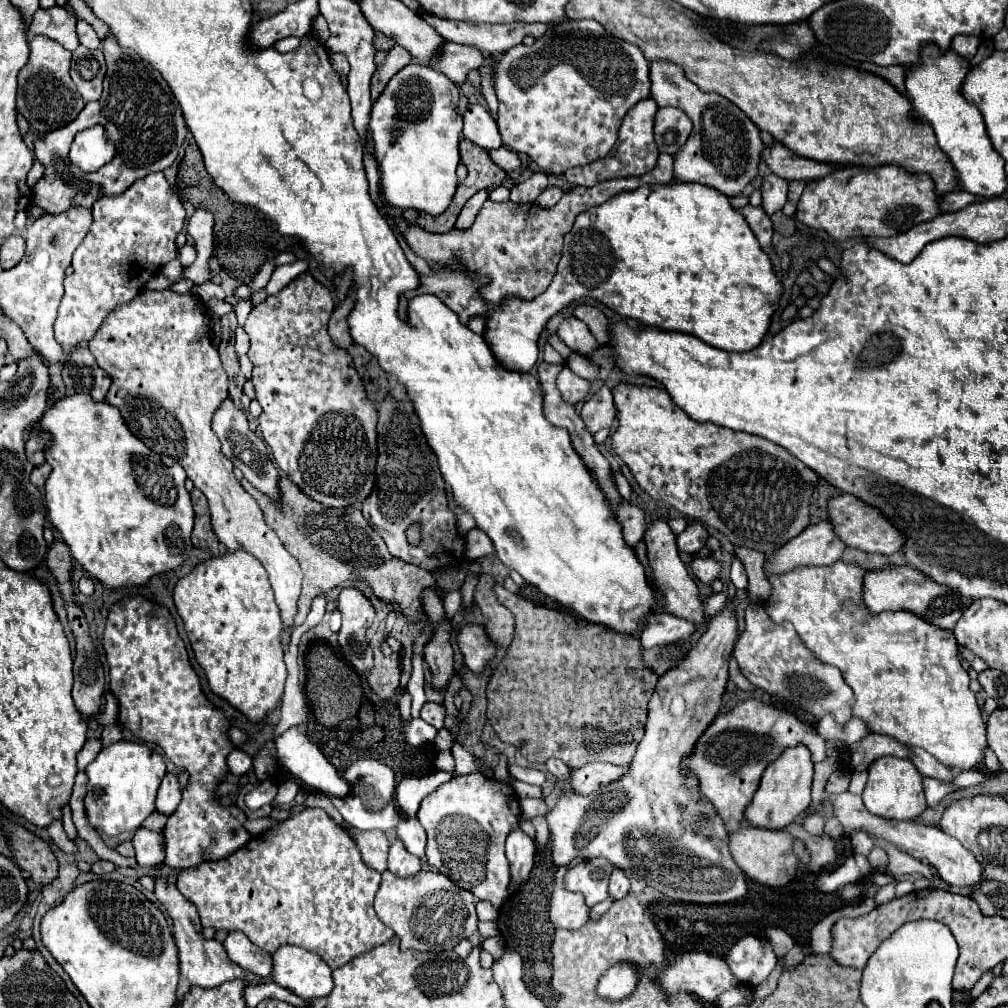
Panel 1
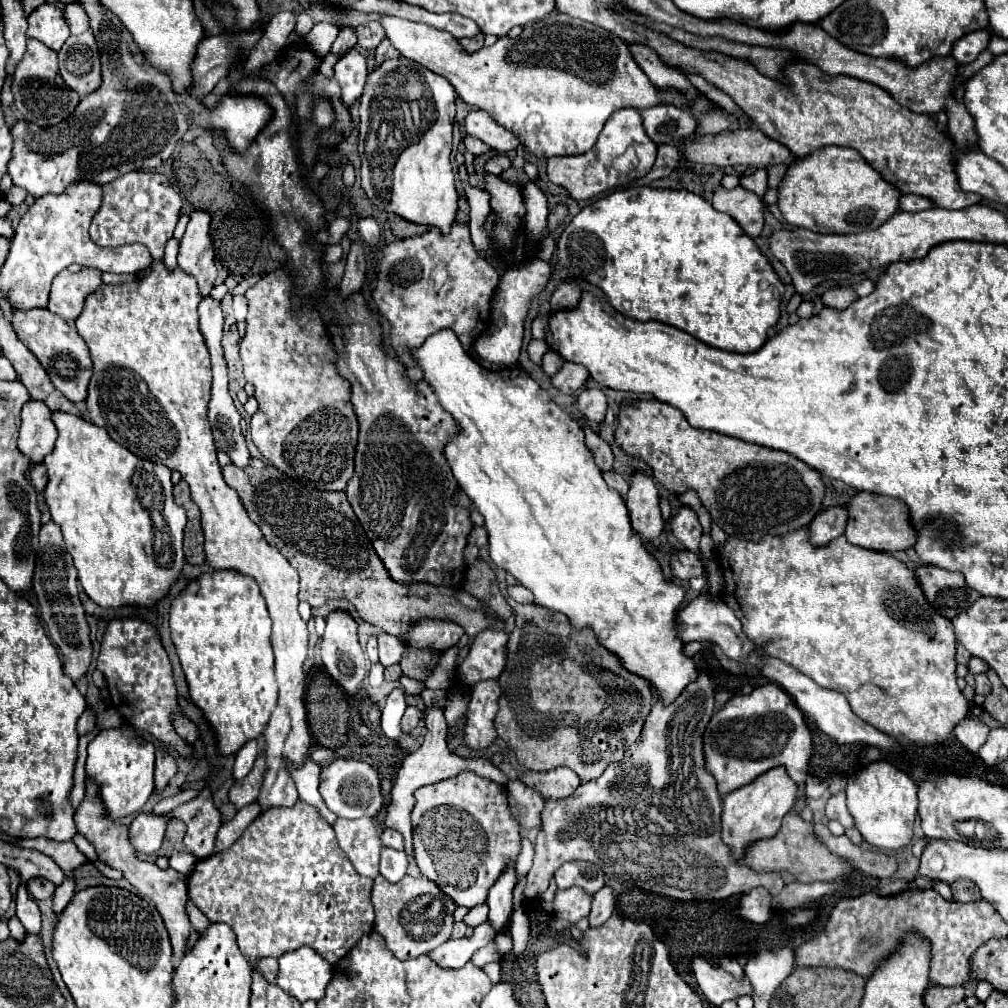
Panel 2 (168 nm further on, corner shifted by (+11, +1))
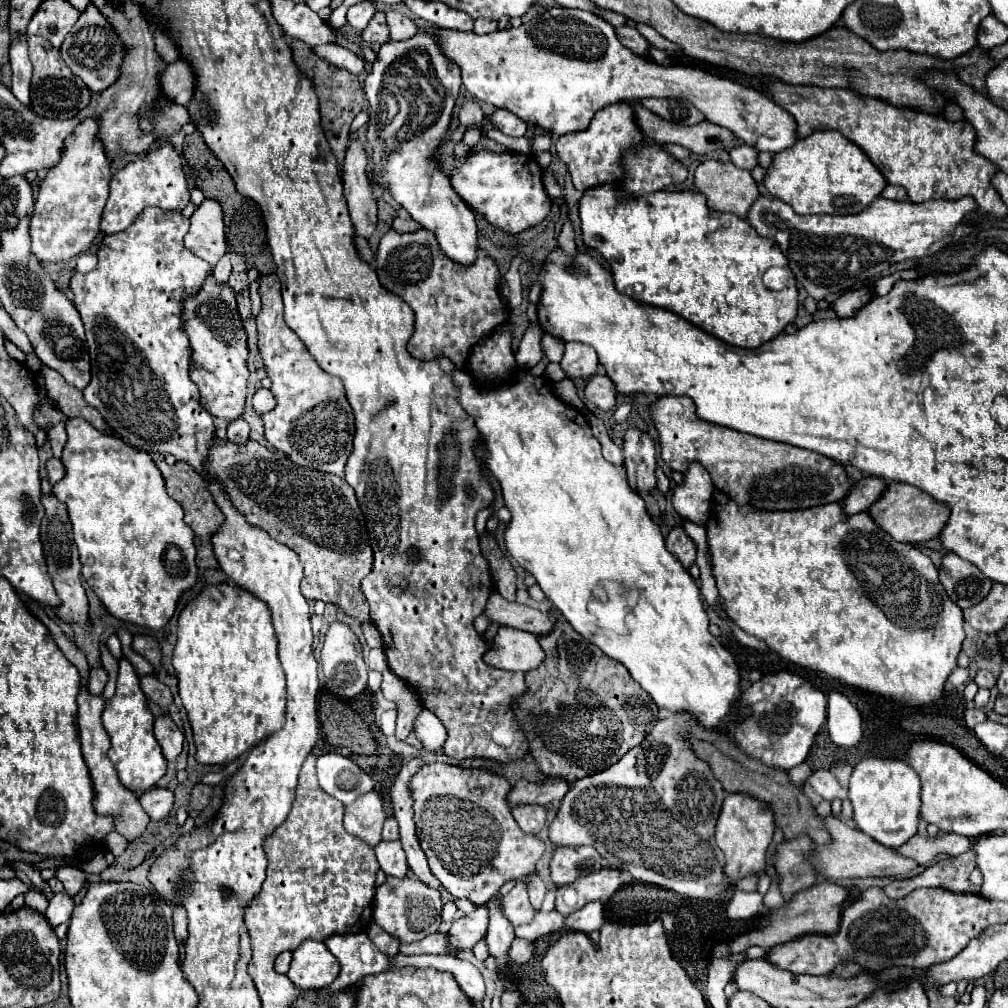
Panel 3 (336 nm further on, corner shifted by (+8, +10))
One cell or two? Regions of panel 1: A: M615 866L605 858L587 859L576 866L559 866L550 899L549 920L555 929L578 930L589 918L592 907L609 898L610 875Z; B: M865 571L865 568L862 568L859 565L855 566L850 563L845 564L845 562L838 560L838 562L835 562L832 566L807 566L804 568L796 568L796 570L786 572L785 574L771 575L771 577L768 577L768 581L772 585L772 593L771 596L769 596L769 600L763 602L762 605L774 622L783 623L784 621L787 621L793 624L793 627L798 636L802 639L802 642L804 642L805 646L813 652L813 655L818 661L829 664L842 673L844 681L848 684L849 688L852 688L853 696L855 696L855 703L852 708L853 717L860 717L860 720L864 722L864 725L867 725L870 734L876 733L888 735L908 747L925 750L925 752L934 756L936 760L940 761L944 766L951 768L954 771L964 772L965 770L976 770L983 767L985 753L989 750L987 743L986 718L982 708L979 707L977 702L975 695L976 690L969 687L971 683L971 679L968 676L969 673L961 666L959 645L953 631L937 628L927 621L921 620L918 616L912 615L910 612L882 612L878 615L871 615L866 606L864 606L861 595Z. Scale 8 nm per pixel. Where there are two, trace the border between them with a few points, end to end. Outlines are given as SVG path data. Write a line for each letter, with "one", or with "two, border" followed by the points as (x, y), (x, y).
A: two, border (569, 868), (562, 876), (562, 883), (569, 891), (578, 892), (589, 909)
B: one

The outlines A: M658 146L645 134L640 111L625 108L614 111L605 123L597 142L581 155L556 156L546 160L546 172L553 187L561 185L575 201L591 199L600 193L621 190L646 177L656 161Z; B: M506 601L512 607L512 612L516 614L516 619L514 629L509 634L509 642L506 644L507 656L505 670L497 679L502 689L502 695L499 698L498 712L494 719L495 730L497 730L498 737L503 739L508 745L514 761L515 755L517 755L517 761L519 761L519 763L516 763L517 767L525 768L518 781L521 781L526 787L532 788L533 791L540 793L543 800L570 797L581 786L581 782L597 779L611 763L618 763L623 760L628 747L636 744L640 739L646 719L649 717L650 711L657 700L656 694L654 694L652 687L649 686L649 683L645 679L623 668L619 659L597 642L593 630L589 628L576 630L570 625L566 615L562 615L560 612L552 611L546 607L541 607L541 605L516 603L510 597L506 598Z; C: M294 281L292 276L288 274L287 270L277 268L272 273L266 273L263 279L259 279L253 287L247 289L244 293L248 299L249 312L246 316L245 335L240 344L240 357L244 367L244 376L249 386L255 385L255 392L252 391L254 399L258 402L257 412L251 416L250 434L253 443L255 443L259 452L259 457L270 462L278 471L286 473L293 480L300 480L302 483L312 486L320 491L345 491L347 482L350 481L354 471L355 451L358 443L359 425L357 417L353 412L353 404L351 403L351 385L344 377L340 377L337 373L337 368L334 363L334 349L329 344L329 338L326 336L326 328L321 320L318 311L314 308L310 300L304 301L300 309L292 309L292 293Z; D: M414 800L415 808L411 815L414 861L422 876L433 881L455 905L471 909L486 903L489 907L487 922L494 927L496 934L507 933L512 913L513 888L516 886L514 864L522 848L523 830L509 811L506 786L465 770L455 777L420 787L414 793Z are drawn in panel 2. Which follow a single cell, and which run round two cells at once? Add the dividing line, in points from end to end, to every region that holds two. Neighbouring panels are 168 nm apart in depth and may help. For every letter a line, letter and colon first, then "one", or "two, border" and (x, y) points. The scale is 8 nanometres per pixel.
A: one
B: two, border (525, 770), (548, 770), (564, 765), (572, 769), (582, 781)
C: one
D: two, border (513, 866), (508, 865), (488, 889), (486, 902)

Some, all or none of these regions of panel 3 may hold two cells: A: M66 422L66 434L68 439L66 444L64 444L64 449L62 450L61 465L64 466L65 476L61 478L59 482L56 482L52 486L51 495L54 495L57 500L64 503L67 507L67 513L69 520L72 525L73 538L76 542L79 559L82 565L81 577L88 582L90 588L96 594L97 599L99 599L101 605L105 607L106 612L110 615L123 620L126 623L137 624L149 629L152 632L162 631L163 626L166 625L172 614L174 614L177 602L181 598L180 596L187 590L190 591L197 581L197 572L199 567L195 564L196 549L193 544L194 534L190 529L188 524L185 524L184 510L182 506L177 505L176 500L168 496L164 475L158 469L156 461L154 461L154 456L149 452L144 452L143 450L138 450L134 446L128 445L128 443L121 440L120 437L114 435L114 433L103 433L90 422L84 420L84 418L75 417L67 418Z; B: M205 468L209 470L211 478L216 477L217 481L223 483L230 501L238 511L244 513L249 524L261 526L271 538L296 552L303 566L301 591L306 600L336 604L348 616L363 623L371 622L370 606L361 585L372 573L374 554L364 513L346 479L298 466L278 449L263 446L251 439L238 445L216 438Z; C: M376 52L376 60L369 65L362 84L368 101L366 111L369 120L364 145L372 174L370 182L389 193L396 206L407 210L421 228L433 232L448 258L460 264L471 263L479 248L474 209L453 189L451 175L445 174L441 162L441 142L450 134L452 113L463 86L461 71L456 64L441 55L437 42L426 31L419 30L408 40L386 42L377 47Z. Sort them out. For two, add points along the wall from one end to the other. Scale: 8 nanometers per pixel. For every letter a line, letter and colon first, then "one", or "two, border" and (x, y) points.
A: one
B: one
C: one

